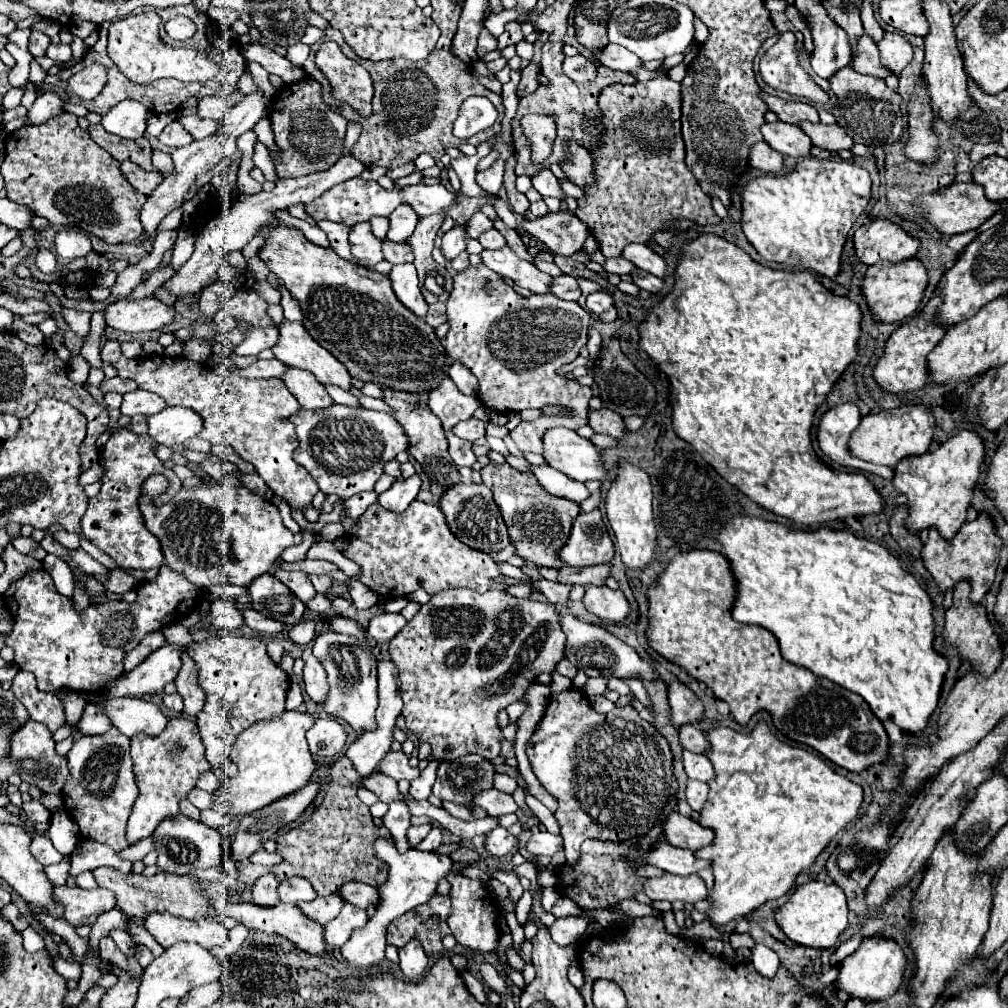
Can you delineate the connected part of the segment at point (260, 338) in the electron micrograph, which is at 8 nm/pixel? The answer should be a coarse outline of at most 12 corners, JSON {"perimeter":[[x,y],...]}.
{"perimeter":[[253,327],[233,347],[237,355],[257,355],[277,343],[277,329]]}

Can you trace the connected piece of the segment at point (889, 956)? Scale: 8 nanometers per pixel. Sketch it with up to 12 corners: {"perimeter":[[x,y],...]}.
{"perimeter":[[869,937],[841,961],[837,993],[881,1003],[901,987],[905,955]]}

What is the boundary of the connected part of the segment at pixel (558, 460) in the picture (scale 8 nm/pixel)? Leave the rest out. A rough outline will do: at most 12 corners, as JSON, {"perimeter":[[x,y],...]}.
{"perimeter":[[565,427],[543,435],[543,459],[575,481],[607,479],[599,449]]}

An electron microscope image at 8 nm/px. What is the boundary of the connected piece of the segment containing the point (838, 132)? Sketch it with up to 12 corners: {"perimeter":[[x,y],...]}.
{"perimeter":[[801,121],[799,127],[821,149],[851,149],[839,125]]}

